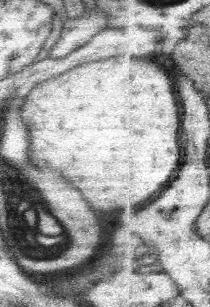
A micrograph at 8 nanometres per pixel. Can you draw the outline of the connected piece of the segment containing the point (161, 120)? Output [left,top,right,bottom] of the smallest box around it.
[21,57,183,213]

